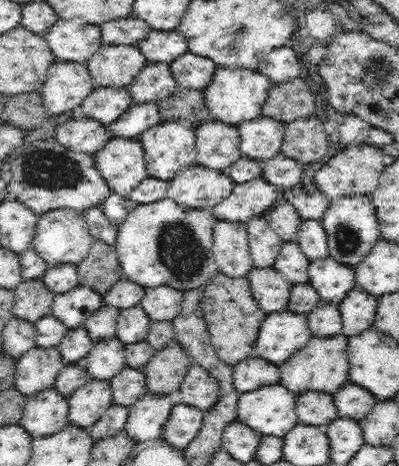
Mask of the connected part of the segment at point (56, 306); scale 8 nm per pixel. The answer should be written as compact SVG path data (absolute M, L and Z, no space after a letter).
M78 285L66 294L55 295L51 315L67 329L85 326L86 319L103 305L102 296L90 287Z

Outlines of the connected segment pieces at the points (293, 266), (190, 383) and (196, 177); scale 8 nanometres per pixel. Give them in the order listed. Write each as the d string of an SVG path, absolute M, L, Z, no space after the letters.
M282 242L273 267L292 285L309 282L310 260L300 250L297 242Z
M192 363L179 388L182 402L208 410L216 402L216 381L200 366Z
M198 164L178 172L169 181L168 197L178 204L212 209L230 196L234 182L228 172L210 170Z

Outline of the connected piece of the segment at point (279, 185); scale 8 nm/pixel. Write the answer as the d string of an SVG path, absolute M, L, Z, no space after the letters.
M279 153L274 158L262 162L262 178L273 184L276 189L285 190L286 193L302 180L303 170L296 163L293 159Z

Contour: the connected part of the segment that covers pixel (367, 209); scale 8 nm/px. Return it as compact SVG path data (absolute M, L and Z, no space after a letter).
M352 195L331 201L324 213L321 224L327 234L328 256L340 264L354 268L382 238L369 195Z

